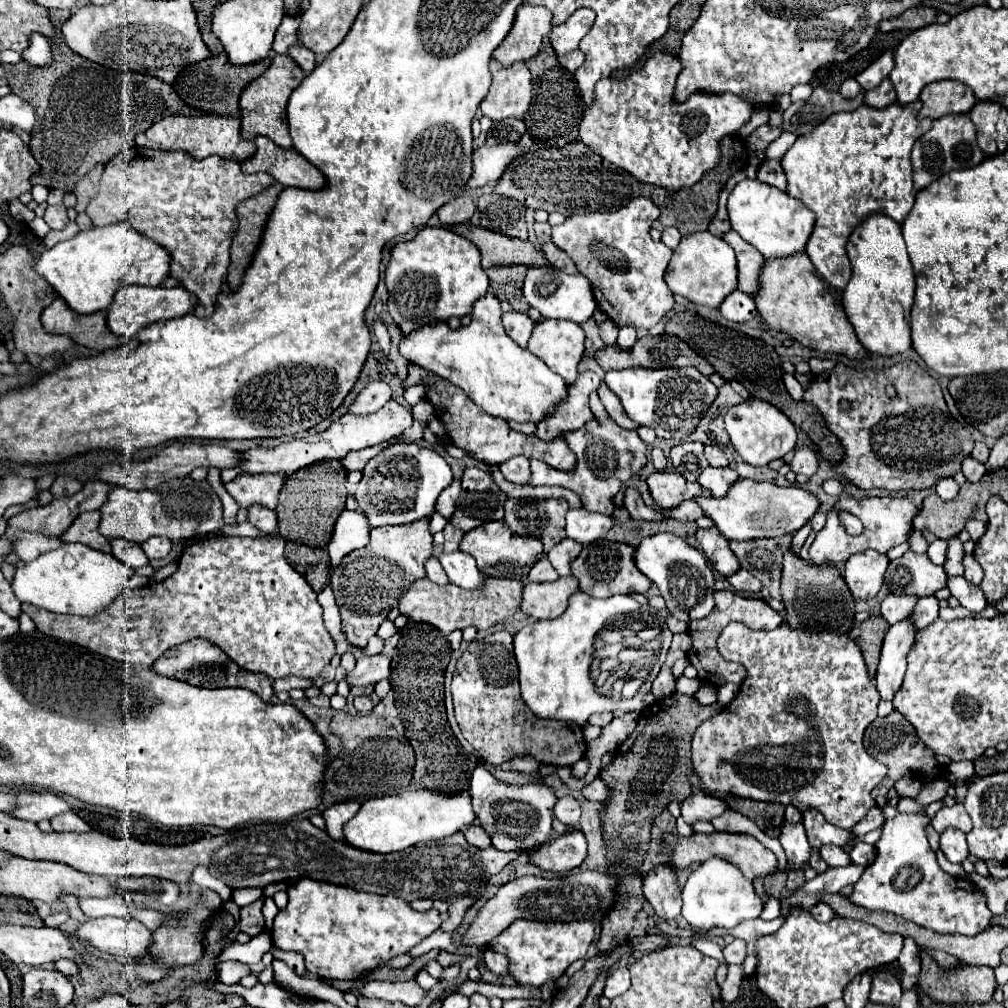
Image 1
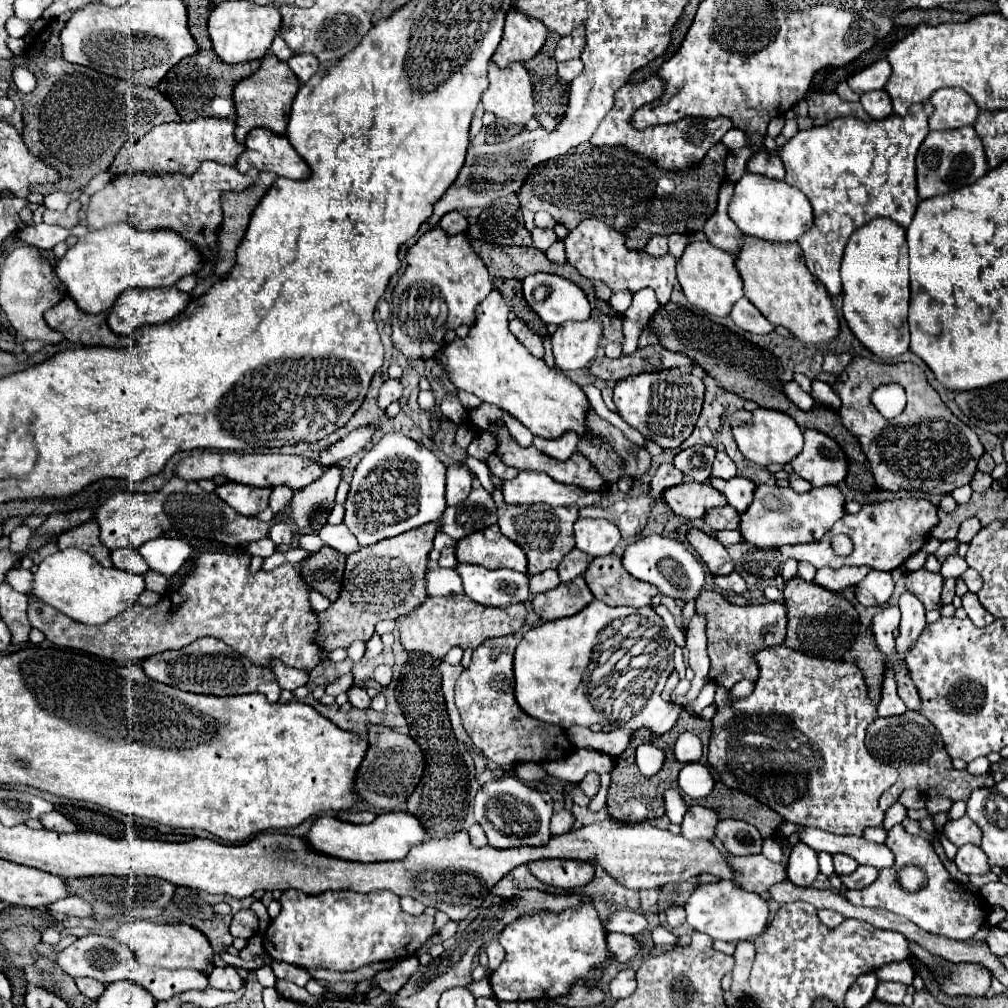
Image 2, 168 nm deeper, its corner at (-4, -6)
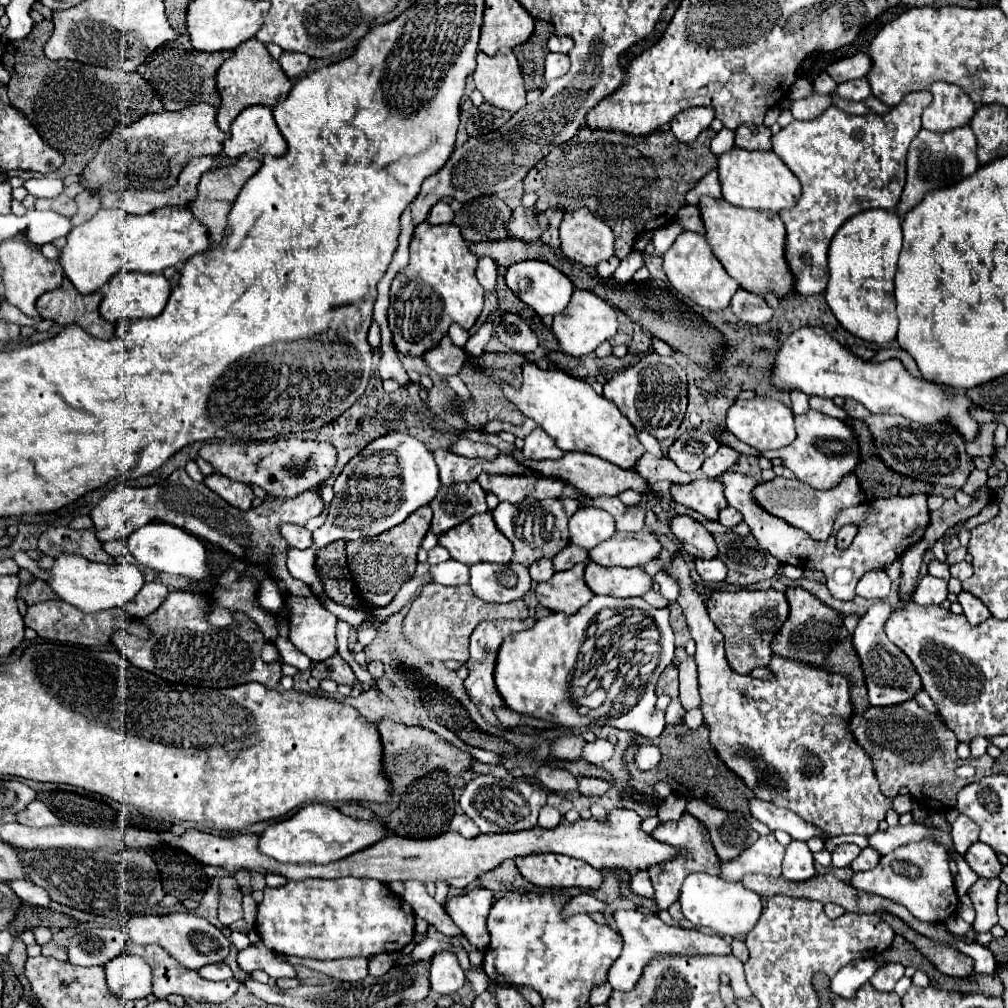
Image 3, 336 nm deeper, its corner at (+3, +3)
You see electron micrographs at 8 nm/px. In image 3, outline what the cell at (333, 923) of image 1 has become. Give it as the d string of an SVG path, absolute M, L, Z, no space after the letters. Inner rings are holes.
M312 878L288 882L280 888L264 888L264 900L258 906L256 930L262 942L280 954L300 956L312 960L336 960L354 956L374 956L382 952L400 952L414 938L414 912L412 906L396 896L388 886L372 878Z

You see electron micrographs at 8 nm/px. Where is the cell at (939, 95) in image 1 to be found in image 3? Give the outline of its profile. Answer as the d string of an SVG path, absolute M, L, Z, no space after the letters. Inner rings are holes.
M936 82L930 86L930 92L934 94L934 100L922 114L922 126L926 130L942 134L970 124L976 104L972 104L964 90L956 88L956 84Z

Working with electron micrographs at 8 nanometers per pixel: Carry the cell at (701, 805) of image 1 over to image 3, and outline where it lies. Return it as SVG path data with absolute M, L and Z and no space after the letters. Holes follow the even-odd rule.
M684 812L680 820L676 822L666 822L666 824L658 824L652 830L652 836L664 844L670 844L678 850L678 856L674 860L666 860L664 864L654 864L652 868L648 868L650 872L650 880L654 886L654 902L660 910L666 910L670 904L674 904L678 900L678 892L680 886L684 882L684 878L692 872L708 872L708 874L718 874L720 872L720 860L710 844L708 832L706 828L700 824L698 818L694 818L690 812Z

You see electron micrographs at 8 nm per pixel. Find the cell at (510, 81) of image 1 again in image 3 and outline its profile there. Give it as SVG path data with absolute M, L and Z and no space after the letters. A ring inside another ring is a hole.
M500 48L494 56L478 52L476 62L474 84L484 100L512 114L518 112L526 104L526 88L512 48Z

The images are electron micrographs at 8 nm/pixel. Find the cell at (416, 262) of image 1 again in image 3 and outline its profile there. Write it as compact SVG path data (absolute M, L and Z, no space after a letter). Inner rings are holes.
M428 222L416 226L410 240L410 264L404 270L400 270L398 276L394 278L388 308L388 322L394 336L394 344L402 354L422 356L426 350L438 346L438 342L452 324L458 324L464 330L470 330L476 324L484 308L484 290L476 280L476 262L478 260L468 250L468 242L462 238L458 226L454 224L432 226Z

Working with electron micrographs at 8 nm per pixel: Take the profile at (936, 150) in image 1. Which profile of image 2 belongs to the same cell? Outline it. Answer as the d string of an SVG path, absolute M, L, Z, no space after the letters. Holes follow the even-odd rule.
M973 127L953 131L929 131L917 151L917 191L919 199L929 199L971 185L989 171L983 145Z

